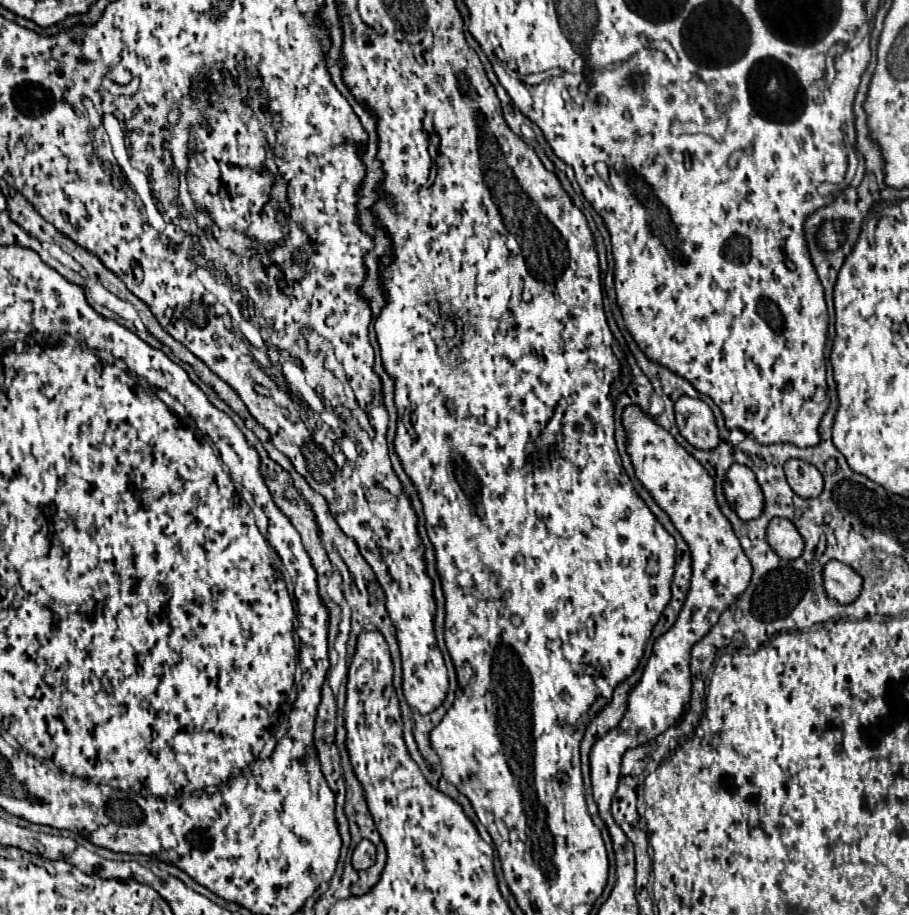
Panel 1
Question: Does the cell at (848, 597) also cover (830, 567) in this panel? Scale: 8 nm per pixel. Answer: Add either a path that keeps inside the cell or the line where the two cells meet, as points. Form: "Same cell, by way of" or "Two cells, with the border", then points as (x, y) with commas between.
Same cell, by way of (848, 588)

